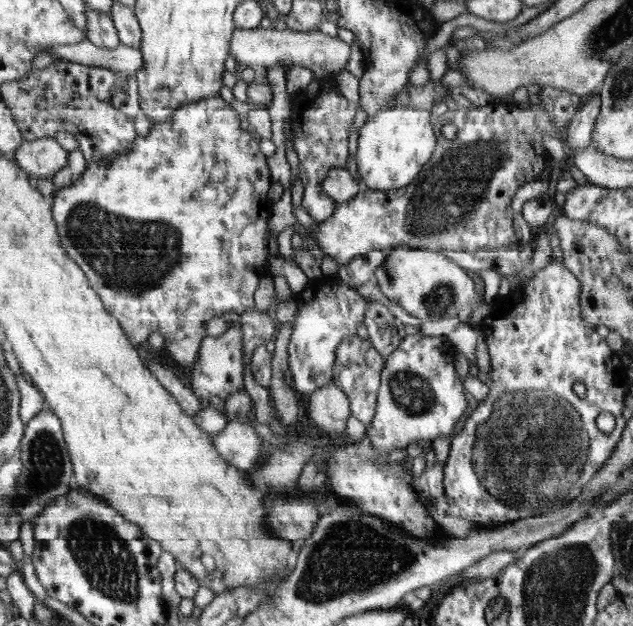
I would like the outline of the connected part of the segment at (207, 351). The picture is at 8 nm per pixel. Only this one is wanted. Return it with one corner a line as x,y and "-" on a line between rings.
237,320
235,328
231,328
221,338
205,338
201,350
201,362
191,370
193,390
199,398
209,398
217,410
223,412
225,400
239,390
245,390
245,346
243,346
243,330
241,322

